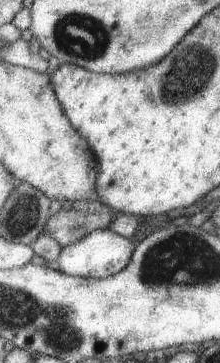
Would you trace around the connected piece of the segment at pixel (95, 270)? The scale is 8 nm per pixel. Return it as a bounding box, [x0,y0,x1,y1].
[58,228,134,278]

